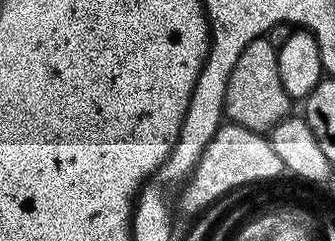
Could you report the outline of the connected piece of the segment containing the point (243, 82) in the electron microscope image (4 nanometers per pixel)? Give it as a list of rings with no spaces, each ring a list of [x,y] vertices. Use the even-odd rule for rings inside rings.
[[[261,37],[250,41],[250,45],[242,49],[242,57],[238,57],[234,73],[230,73],[224,98],[224,113],[231,122],[261,133],[271,132],[273,127],[290,115],[290,100],[286,89],[282,89],[282,77],[278,77],[278,47],[270,40],[271,38]]]

